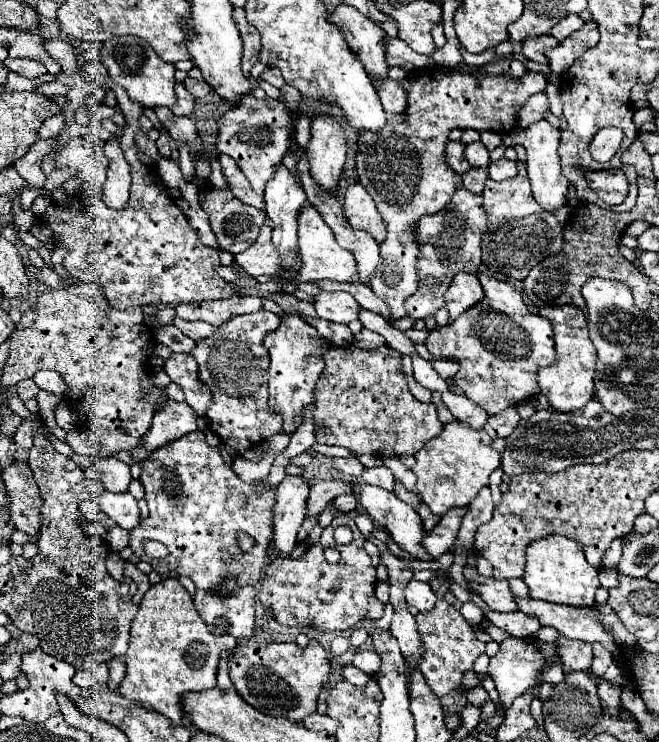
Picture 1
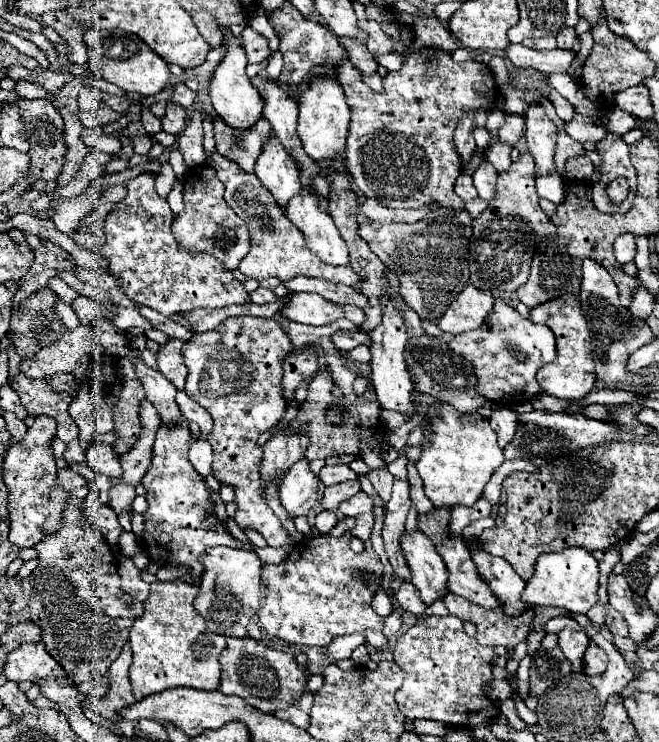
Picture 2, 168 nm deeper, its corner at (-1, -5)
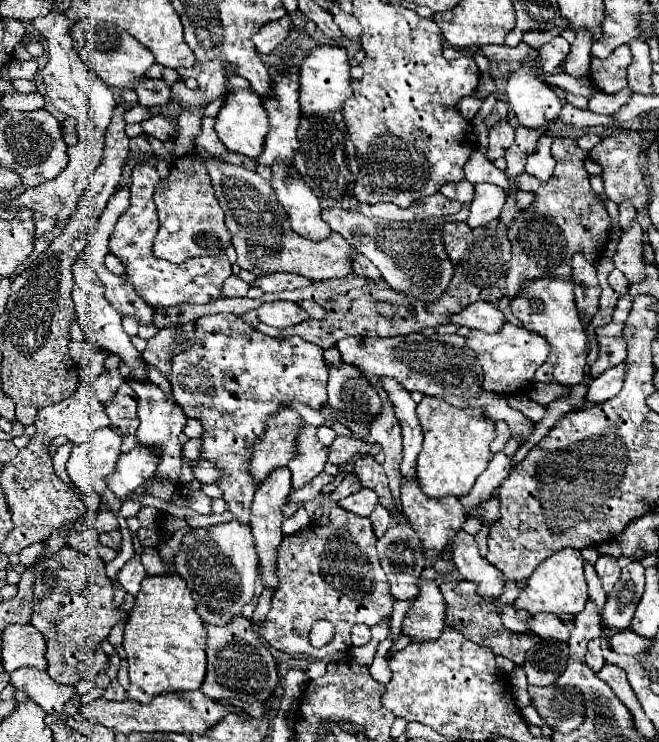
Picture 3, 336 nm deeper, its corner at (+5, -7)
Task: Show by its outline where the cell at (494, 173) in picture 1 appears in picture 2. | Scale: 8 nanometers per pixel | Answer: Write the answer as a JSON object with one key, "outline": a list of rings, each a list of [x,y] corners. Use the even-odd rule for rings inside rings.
{"outline":[[[498,141],[496,145],[492,145],[492,147],[488,149],[486,157],[488,157],[488,161],[496,167],[498,173],[508,171],[508,167],[512,165],[512,161],[510,161],[510,151],[512,151],[512,147],[506,145],[506,143],[502,143],[502,141]]]}

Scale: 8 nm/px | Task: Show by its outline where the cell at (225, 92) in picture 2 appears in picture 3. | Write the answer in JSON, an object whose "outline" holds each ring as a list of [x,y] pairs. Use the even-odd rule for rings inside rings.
{"outline":[[[230,77],[230,91],[224,95],[224,105],[216,121],[216,133],[226,145],[226,149],[256,159],[262,153],[262,141],[266,137],[266,129],[268,129],[268,117],[266,117],[266,109],[262,107],[262,99],[250,91],[246,79]]]}

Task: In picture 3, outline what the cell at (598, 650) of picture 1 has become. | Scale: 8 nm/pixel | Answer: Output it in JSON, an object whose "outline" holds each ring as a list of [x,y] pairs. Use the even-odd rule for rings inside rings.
{"outline":[[[592,639],[588,645],[588,653],[586,653],[586,663],[588,667],[598,673],[604,665],[604,657],[602,657],[602,647],[600,647],[600,639]]]}

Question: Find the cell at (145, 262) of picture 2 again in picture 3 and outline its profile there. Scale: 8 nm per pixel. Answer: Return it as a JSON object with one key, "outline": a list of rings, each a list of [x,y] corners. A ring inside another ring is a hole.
{"outline":[[[140,163],[132,169],[132,187],[130,187],[130,207],[120,215],[112,237],[110,237],[110,253],[114,253],[122,265],[126,267],[128,281],[136,287],[138,295],[150,305],[156,307],[168,307],[168,305],[180,305],[180,303],[208,303],[218,297],[222,297],[220,289],[226,277],[232,275],[230,261],[226,253],[214,255],[214,257],[194,257],[180,265],[172,265],[168,261],[156,259],[152,255],[152,243],[158,233],[158,213],[156,203],[152,199],[154,189],[158,185],[160,177],[156,173],[156,167],[148,163]]]}

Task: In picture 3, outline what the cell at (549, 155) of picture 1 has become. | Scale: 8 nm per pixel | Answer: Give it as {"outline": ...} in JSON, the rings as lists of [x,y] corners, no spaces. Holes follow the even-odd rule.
{"outline":[[[522,61],[520,69],[516,69],[510,77],[508,77],[508,85],[506,85],[506,97],[508,103],[512,107],[512,111],[516,113],[518,121],[526,127],[542,127],[546,123],[550,123],[562,107],[562,99],[556,95],[556,91],[552,91],[544,79],[540,79],[540,67],[534,65],[532,61]]]}

